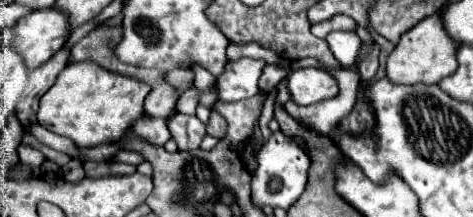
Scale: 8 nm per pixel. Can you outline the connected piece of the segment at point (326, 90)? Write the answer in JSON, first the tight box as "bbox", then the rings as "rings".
{"bbox":[289,68,339,106],"rings":[[[321,68],[295,70],[289,78],[289,90],[291,90],[291,98],[301,106],[335,98],[339,94],[335,76]]]}

